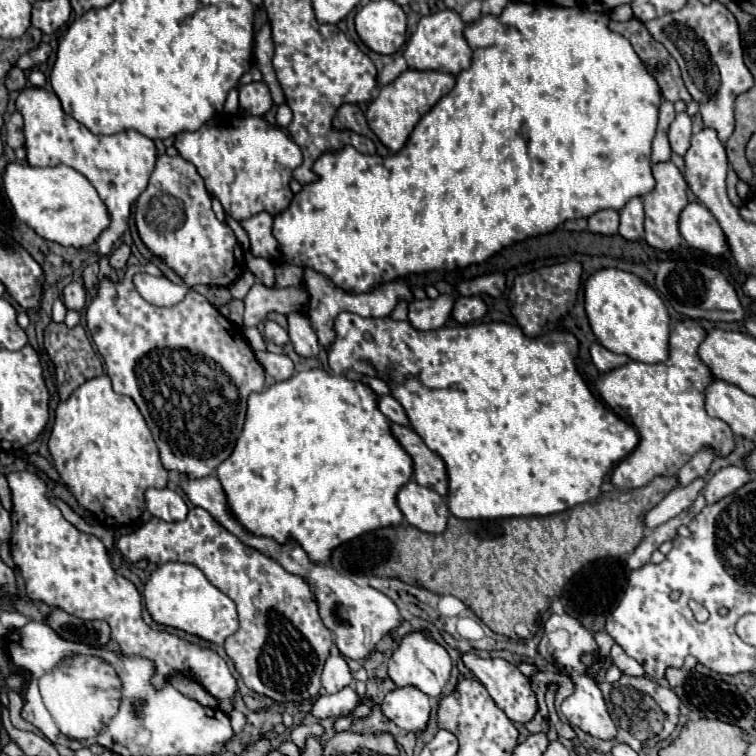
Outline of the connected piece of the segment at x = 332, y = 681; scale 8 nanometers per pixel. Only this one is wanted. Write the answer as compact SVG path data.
M329 657L321 675L321 685L325 689L325 693L337 693L343 687L347 687L351 683L351 671L345 663L343 657Z

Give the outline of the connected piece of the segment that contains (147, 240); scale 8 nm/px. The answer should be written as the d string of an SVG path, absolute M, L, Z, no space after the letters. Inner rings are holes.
M161 155L157 159L149 185L135 207L135 225L141 241L181 277L183 285L229 287L245 271L243 251L233 229L215 217L203 177L183 157ZM201 217L207 219L207 225L201 223Z

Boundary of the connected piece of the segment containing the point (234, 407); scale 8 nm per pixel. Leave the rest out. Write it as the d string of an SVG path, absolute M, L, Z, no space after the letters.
M148 262L127 267L125 277L119 283L111 283L109 279L101 281L97 297L87 307L87 327L99 355L105 359L107 375L113 381L113 391L131 397L145 417L159 447L163 467L167 471L177 471L187 479L207 477L219 467L219 463L223 463L223 459L231 455L243 429L247 397L249 393L263 389L265 373L249 343L239 335L239 327L229 323L203 295L191 291L175 307L149 305L137 293L133 283L133 275L141 272L163 276L156 265Z

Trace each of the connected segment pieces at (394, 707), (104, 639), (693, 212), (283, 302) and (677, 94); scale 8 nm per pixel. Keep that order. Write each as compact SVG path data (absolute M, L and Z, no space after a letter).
M403 687L391 691L383 701L383 713L401 729L415 735L427 729L431 717L429 697L415 687Z
M53 609L45 623L67 641L87 643L91 647L107 647L111 639L111 629L105 621L83 621L61 609Z
M689 203L679 219L679 231L689 247L699 249L711 257L727 257L729 245L717 219L699 203Z
M259 281L253 283L249 293L243 299L245 303L245 327L255 327L267 319L271 311L277 313L293 313L307 309L309 293L305 285L297 287L285 287L285 289L269 289L261 285Z
M631 19L627 23L617 23L617 21L611 21L609 23L609 29L627 37L633 45L633 49L637 51L637 55L645 61L649 73L655 75L655 79L659 81L659 87L661 87L661 95L667 99L667 101L685 101L689 103L691 101L691 95L681 79L681 71L679 71L679 65L675 63L675 59L669 55L669 51L657 43L651 33L645 29L645 25L639 21L639 19Z

